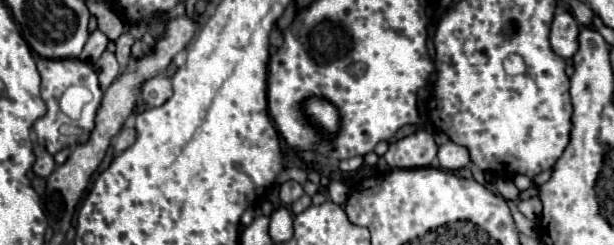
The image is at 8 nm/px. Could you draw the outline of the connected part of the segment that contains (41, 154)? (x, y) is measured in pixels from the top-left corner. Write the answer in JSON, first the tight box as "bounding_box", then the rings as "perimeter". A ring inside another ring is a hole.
{"bounding_box":[33,142,55,178],"perimeter":[[[33,142],[33,154],[35,154],[35,164],[33,164],[33,172],[41,178],[47,178],[53,170],[55,170],[55,160],[53,156],[45,150],[45,146]]]}

